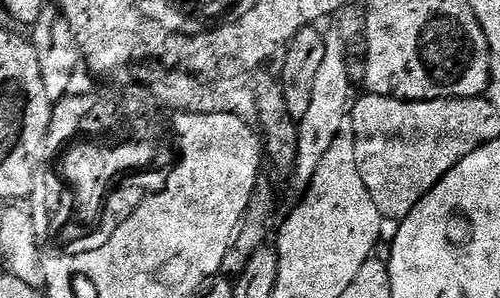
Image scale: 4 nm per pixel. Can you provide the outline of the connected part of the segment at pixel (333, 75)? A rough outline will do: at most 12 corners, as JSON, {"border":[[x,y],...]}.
{"border":[[338,34],[327,51],[305,116],[289,181],[306,191],[353,102]]}

